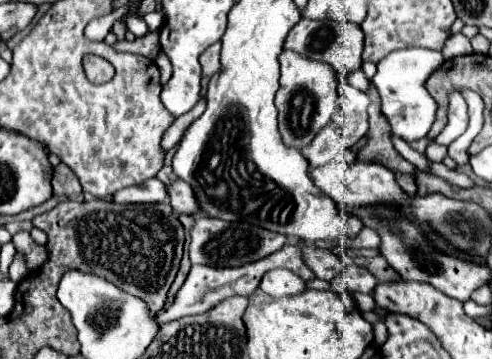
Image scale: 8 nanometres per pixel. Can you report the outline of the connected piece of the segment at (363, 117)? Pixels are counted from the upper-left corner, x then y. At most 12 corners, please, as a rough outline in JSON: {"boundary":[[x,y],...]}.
{"boundary":[[338,87],[328,129],[302,149],[312,167],[326,165],[368,133],[366,93]]}

